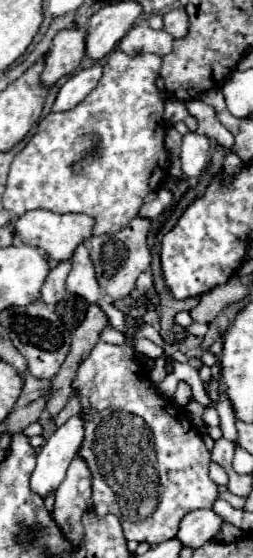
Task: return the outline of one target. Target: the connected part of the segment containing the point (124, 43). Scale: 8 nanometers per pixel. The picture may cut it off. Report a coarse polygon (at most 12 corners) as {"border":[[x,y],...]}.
{"border":[[132,26],[118,42],[128,56],[166,56],[174,38],[166,30]]}

